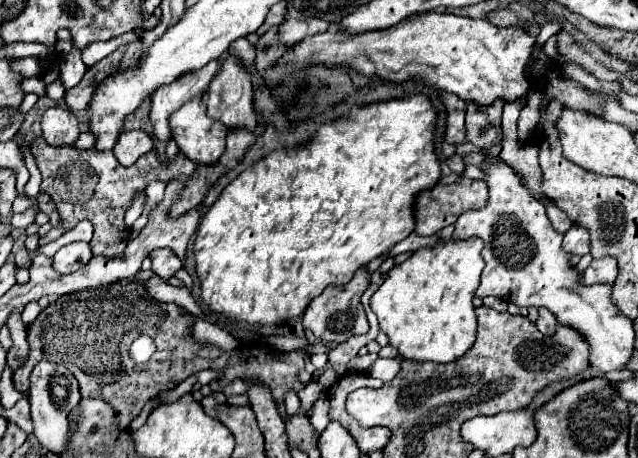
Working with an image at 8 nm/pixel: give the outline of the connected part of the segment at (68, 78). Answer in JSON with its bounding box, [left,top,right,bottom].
[59,47,87,89]

